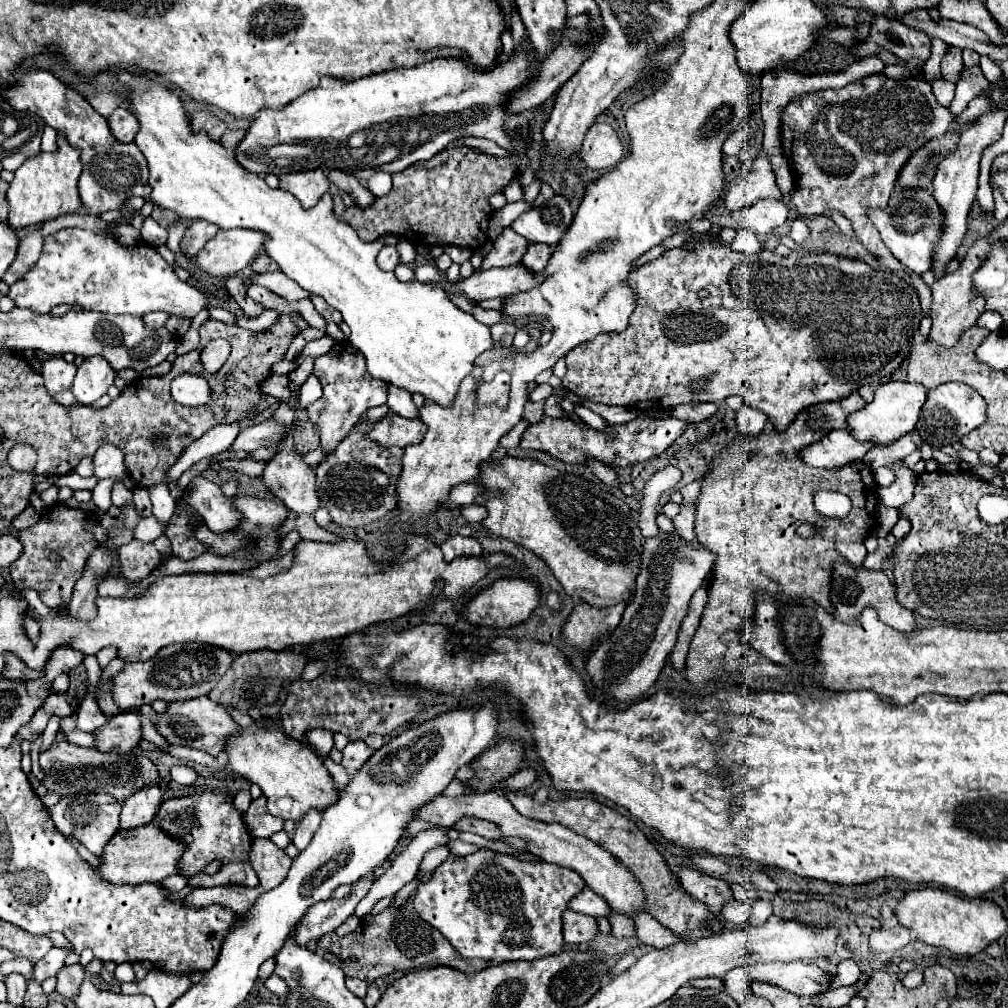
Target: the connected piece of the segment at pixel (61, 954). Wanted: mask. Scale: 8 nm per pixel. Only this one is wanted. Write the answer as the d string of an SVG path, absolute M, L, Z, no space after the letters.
M51 948L45 958L41 958L33 968L33 978L43 982L49 976L57 976L57 972L65 966L65 956L69 954L67 948Z

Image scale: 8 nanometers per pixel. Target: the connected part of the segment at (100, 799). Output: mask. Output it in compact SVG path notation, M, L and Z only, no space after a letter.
M79 794L79 796L65 796L55 806L49 808L49 814L55 822L55 828L65 834L77 838L89 852L101 854L103 846L111 840L111 836L119 830L119 812L121 804L107 794Z

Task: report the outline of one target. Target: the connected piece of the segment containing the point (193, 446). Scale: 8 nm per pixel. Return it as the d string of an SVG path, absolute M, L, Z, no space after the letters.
M239 424L213 426L209 432L205 432L201 438L197 438L195 442L191 442L191 444L185 448L183 456L175 462L175 464L181 464L181 470L179 470L179 466L171 466L169 472L167 472L167 480L177 480L177 478L179 478L185 470L189 470L195 462L225 452L225 450L233 444L233 440L235 440L235 436L237 436L239 430L241 430Z

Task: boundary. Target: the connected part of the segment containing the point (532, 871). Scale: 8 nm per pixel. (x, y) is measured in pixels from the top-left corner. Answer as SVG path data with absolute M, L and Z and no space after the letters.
M479 850L475 854L469 854L469 856L449 856L431 876L429 882L425 884L419 884L417 888L417 894L415 894L415 900L413 900L413 906L417 910L417 914L427 920L433 928L437 928L449 942L451 946L463 956L463 958L481 958L481 960L489 960L489 962L509 962L509 960L535 960L535 958L543 958L543 956L549 956L549 954L557 954L563 950L563 934L561 934L561 912L567 908L567 902L579 894L581 890L585 888L585 882L583 878L569 870L569 868L563 868L563 866L557 866L557 864L549 864L549 862L521 862L513 856L507 856L507 854L499 854L499 852L493 852L493 850Z

